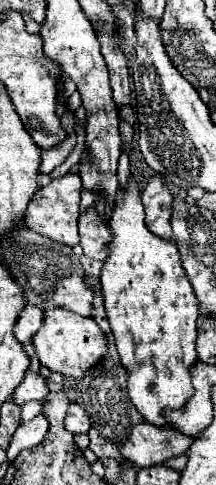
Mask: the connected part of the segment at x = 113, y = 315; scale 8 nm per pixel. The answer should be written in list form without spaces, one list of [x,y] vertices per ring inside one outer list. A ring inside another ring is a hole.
[[[129,176],[127,186],[117,190],[109,216],[105,214],[105,206],[105,196],[99,194],[95,210],[111,232],[99,282],[121,364],[129,370],[129,398],[135,408],[145,414],[147,422],[169,426],[161,416],[163,408],[181,408],[185,400],[193,396],[189,368],[197,360],[195,338],[199,302],[181,268],[177,244],[149,232],[137,180]],[[129,336],[133,344],[131,350],[125,350],[123,338]]]

